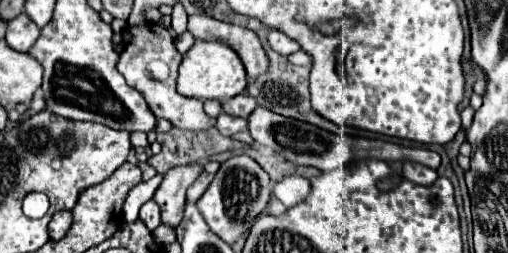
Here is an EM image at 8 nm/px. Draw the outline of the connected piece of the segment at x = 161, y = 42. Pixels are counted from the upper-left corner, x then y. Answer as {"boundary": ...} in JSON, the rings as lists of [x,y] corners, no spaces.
{"boundary":[[[144,22],[140,26],[128,26],[122,32],[122,38],[124,38],[124,50],[118,58],[116,68],[118,72],[122,72],[128,86],[136,88],[146,98],[154,116],[166,118],[172,122],[172,126],[182,130],[208,130],[210,118],[202,108],[202,100],[186,98],[176,90],[176,74],[182,54],[176,50],[170,32],[160,24]]]}

